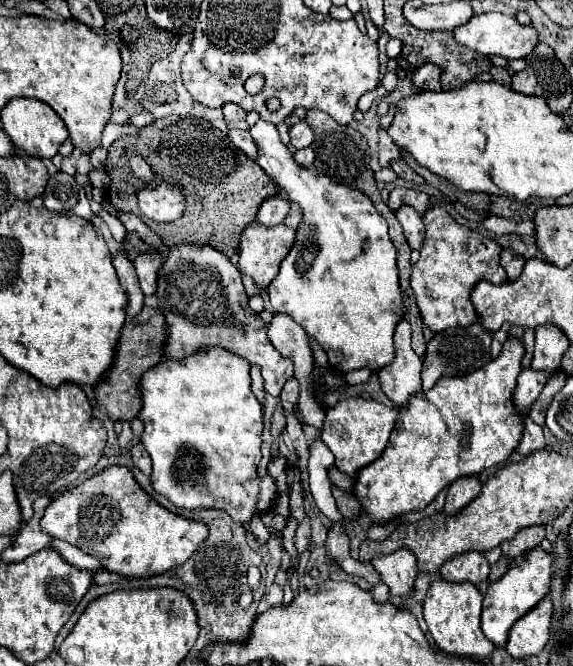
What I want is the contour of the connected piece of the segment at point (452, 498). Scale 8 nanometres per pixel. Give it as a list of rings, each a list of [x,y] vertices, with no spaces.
[[[459,477],[459,481],[453,481],[447,493],[447,501],[445,501],[445,513],[457,513],[459,509],[463,509],[463,505],[467,505],[469,501],[473,501],[473,497],[477,497],[481,491],[481,477]]]

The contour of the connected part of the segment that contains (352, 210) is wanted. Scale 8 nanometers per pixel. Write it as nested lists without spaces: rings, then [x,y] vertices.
[[[259,119],[249,133],[259,147],[257,163],[303,213],[293,247],[267,289],[271,305],[277,313],[291,315],[323,347],[331,367],[341,373],[389,365],[395,357],[393,331],[403,317],[403,295],[395,265],[397,251],[387,235],[387,221],[365,193],[299,167],[281,143],[275,125]]]

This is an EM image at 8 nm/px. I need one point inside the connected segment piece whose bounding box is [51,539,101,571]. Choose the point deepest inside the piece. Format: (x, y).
(72, 554)

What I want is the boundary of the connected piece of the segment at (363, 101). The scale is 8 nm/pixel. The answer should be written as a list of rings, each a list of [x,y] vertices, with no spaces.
[[[380,85],[376,88],[376,90],[368,92],[362,96],[357,103],[357,108],[364,113],[370,109],[374,100],[387,94],[388,91]]]

